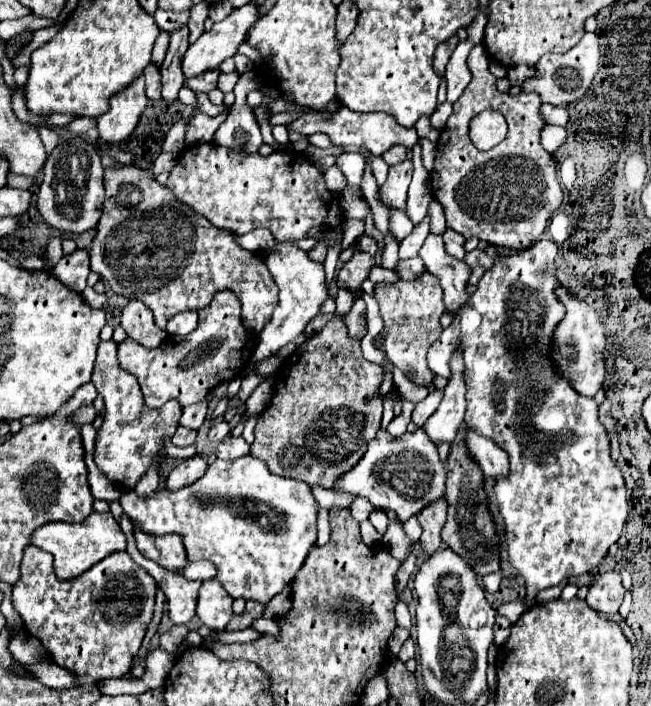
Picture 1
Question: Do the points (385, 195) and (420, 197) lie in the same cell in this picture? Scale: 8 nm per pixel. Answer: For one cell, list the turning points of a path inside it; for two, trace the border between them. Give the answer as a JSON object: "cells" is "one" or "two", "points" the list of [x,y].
{"cells":"two","points":[[405,211],[407,193],[412,181],[414,169],[412,160]]}

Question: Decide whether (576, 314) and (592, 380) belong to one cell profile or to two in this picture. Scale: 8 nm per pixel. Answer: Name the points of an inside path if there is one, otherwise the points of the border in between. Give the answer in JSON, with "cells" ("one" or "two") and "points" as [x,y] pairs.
{"cells":"one","points":[[584,347]]}

